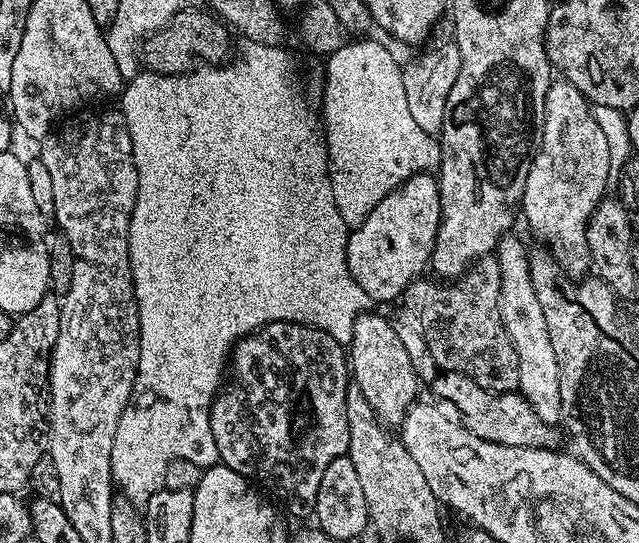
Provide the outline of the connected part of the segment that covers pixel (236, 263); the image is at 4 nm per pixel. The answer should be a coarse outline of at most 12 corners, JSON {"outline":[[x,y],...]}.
{"outline":[[288,48],[127,81],[140,319],[112,479],[219,461],[263,324],[341,342],[321,117]]}

